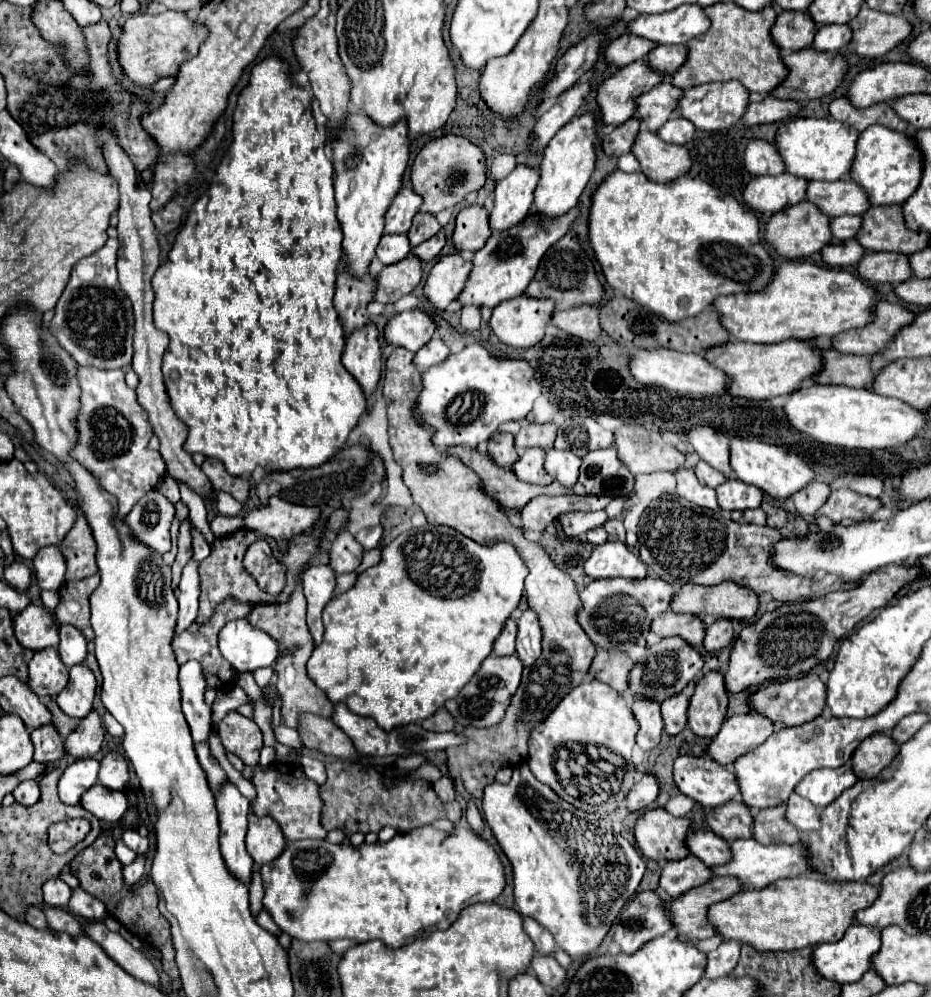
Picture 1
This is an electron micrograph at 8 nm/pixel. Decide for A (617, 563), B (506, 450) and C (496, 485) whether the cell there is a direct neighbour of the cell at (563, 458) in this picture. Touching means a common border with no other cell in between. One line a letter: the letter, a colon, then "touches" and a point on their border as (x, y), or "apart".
A: apart
B: apart
C: touches (563, 484)

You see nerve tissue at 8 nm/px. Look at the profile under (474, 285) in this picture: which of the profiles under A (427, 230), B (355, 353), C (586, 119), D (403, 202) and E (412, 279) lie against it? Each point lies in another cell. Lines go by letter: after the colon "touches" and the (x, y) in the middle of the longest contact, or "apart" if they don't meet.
A: apart
B: apart
C: touches (552, 215)
D: apart
E: apart

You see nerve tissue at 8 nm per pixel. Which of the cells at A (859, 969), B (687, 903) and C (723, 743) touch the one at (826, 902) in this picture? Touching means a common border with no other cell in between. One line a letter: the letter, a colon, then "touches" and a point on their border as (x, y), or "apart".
A: touches (836, 940)
B: touches (719, 902)
C: apart

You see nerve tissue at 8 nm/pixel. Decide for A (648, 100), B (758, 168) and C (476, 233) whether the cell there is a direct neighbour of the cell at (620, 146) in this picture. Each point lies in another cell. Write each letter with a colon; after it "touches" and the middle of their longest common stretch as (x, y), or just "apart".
A: touches (639, 119)
B: apart
C: apart

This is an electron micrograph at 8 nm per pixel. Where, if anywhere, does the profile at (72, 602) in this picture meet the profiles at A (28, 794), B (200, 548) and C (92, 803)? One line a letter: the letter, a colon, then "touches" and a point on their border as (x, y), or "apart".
A: apart
B: apart
C: apart

